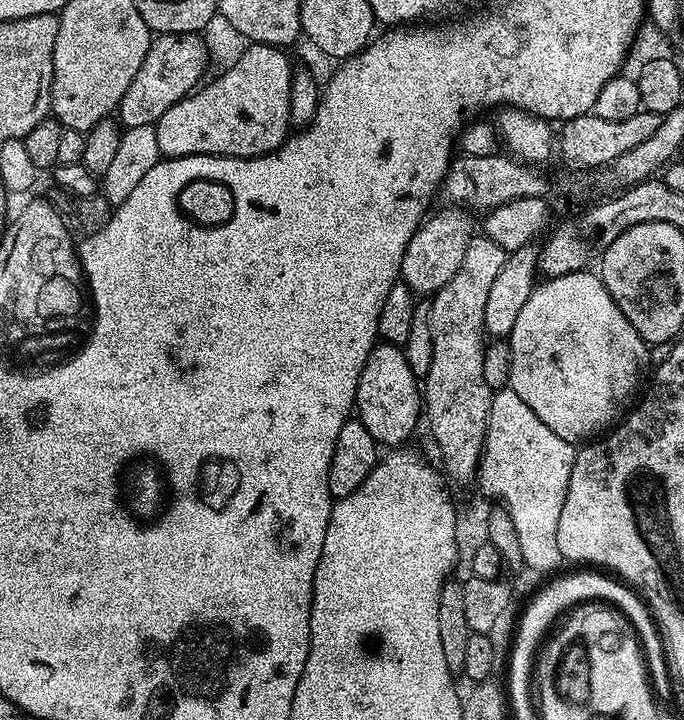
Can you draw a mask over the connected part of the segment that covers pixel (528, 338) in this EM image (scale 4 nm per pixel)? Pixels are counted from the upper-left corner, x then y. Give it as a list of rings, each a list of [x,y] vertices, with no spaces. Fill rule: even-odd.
[[[592,270],[571,272],[565,276],[554,276],[537,283],[530,298],[526,298],[526,306],[522,306],[522,314],[518,314],[518,322],[514,322],[510,343],[512,346],[512,365],[508,379],[510,391],[518,394],[518,398],[522,398],[522,402],[526,402],[526,406],[530,406],[530,410],[534,410],[534,414],[538,414],[538,418],[542,418],[542,422],[546,422],[546,426],[550,426],[550,430],[554,430],[554,434],[558,434],[558,438],[562,438],[567,444],[574,445],[591,441],[597,434],[603,433],[605,429],[615,425],[621,419],[622,413],[629,407],[628,399],[632,395],[634,395],[633,397],[637,395],[636,387],[640,384],[640,375],[644,372],[644,363],[647,362],[648,352],[650,352],[649,345],[645,344],[638,334],[638,330],[634,330],[634,326],[630,326],[626,314],[616,305],[614,298],[610,298],[610,294],[606,290],[606,286],[600,281],[599,275]]]

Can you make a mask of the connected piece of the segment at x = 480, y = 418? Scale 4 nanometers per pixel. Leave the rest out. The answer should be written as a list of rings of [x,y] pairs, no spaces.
[[[483,234],[473,235],[470,246],[466,246],[466,254],[462,254],[462,266],[458,266],[454,278],[450,278],[450,282],[437,290],[430,300],[433,358],[429,372],[422,377],[422,412],[444,459],[443,471],[453,485],[471,485],[477,479],[487,437],[494,389],[486,386],[486,378],[482,378],[486,294],[490,294],[490,286],[494,278],[498,278],[498,270],[502,270],[505,259],[506,254],[498,242],[490,242]]]

